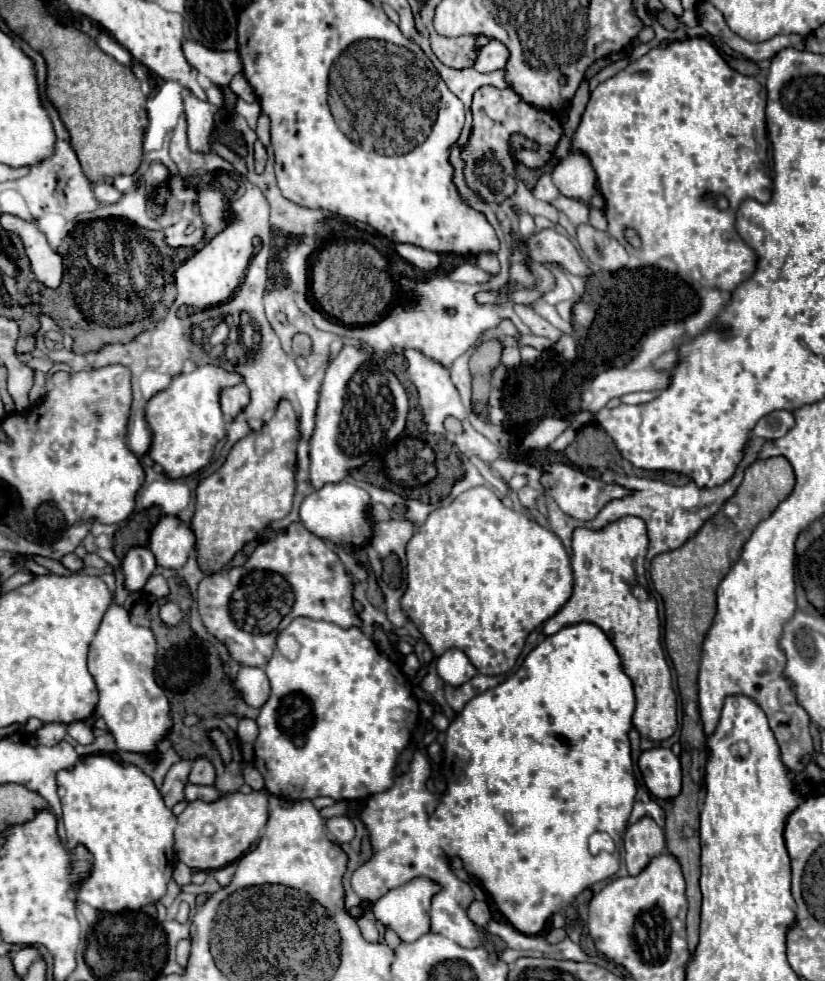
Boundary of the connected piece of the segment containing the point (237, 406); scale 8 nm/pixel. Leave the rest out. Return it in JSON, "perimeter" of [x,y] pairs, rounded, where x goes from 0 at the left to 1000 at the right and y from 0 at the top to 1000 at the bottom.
{"perimeter":[[[296,391],[267,398],[267,414],[276,428],[281,428],[298,412],[301,412],[301,396]]]}

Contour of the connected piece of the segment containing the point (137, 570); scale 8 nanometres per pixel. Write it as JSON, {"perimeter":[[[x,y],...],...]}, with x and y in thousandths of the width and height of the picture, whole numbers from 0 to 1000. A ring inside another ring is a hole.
{"perimeter":[[[162,557],[148,571],[153,597],[158,603],[167,603],[175,599],[177,591],[189,579],[189,569],[179,557]]]}

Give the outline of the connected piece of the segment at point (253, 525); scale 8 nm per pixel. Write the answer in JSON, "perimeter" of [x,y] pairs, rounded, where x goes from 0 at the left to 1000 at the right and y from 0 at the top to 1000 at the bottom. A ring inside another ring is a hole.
{"perimeter":[[[339,408],[330,428],[318,438],[303,440],[286,451],[272,475],[240,493],[233,540],[238,544],[240,575],[247,583],[259,585],[269,581],[327,532],[352,524],[359,502],[359,459],[349,459],[349,455],[361,446],[361,424],[349,408]]]}

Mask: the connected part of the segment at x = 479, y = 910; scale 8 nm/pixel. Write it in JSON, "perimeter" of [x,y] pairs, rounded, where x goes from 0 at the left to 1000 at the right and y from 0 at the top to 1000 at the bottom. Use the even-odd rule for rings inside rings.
{"perimeter":[[[575,917],[567,926],[567,934],[579,946],[589,946],[589,942],[594,940],[594,926],[592,926],[589,919],[577,919]]]}

